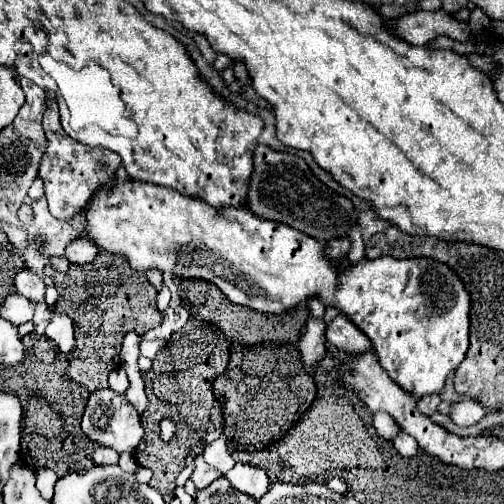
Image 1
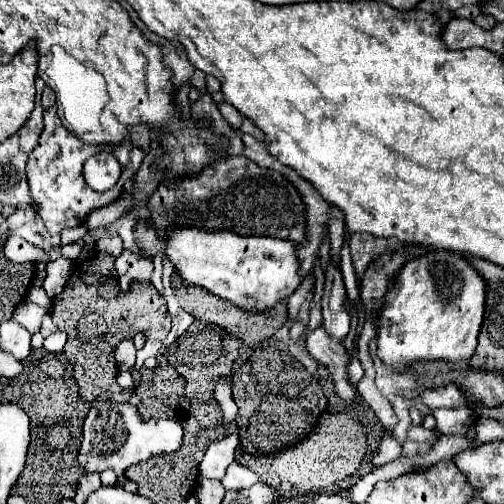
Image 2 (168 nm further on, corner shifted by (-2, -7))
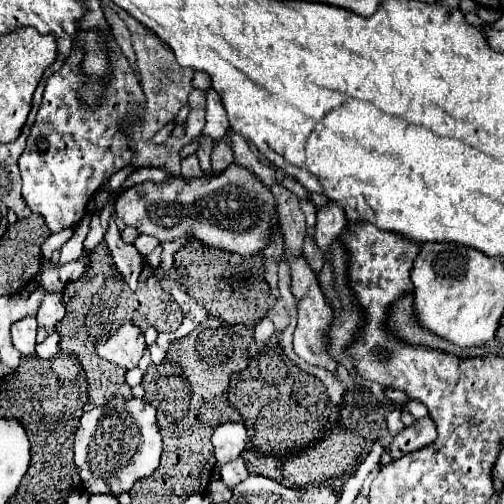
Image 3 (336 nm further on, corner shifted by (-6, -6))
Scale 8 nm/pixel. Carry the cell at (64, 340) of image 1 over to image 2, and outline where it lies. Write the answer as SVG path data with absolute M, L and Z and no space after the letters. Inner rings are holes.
M57 331L45 338L43 347L49 353L61 353L65 343L67 343L67 333Z

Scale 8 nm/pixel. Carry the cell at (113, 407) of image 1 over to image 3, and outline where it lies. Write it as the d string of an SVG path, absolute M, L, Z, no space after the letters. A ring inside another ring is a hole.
M115 398L81 416L75 432L75 466L87 494L119 496L157 470L161 448L163 438L155 420L155 408L147 398Z

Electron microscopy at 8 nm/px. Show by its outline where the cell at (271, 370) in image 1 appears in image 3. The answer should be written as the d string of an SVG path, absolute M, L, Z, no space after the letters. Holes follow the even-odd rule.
M267 348L259 350L255 356L251 356L249 366L243 372L231 376L229 388L229 402L233 402L233 406L241 412L247 426L249 440L243 460L249 474L261 474L277 480L279 484L281 462L283 470L287 470L287 460L293 454L299 454L323 440L325 434L331 432L339 422L339 406L327 398L323 382L307 374L293 358L295 352L273 352Z

